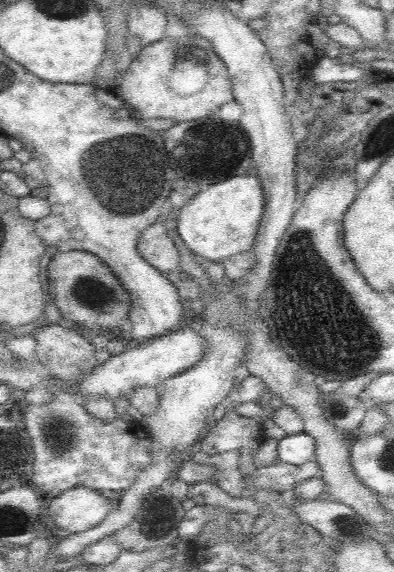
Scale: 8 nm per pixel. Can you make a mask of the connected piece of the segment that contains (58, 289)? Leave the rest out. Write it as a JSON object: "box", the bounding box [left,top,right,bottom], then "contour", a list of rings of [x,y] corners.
{"box":[47,250,130,331],"contour":[[[84,250],[58,251],[49,263],[47,270],[49,289],[54,293],[54,305],[60,314],[76,324],[83,324],[89,329],[98,331],[101,328],[114,328],[114,326],[128,325],[128,312],[130,312],[130,295],[124,285],[114,276],[111,270],[106,267],[94,254]]]}

